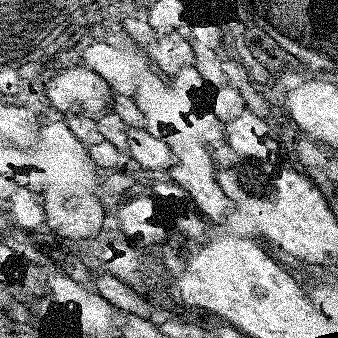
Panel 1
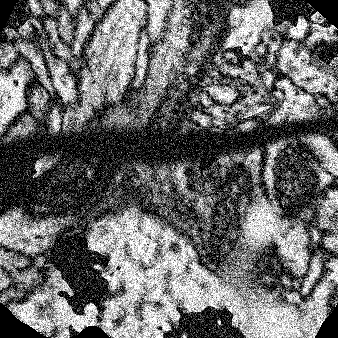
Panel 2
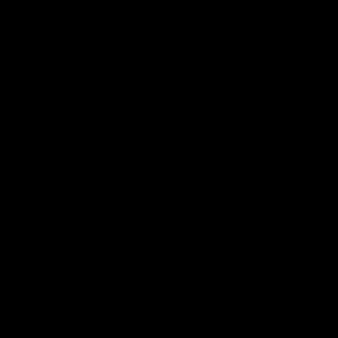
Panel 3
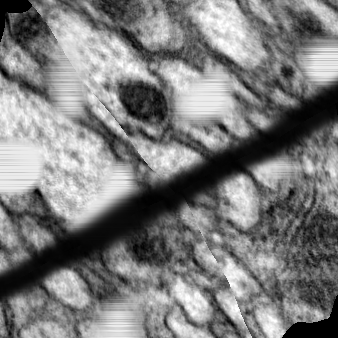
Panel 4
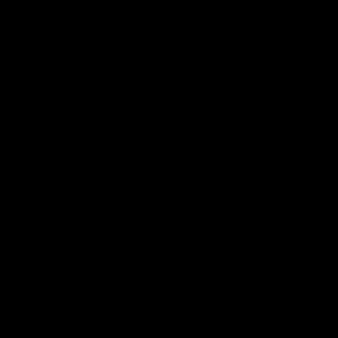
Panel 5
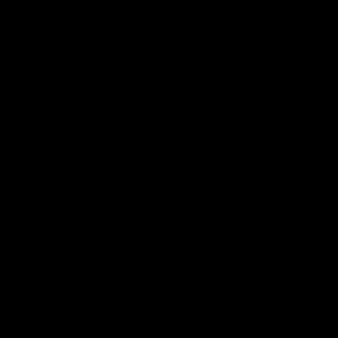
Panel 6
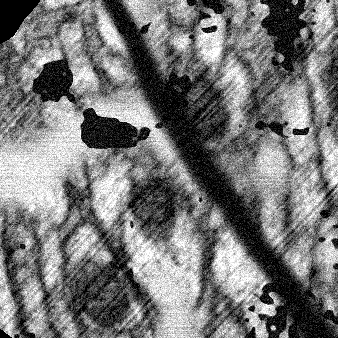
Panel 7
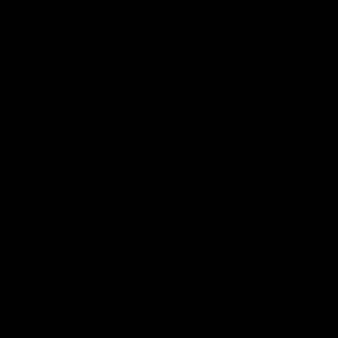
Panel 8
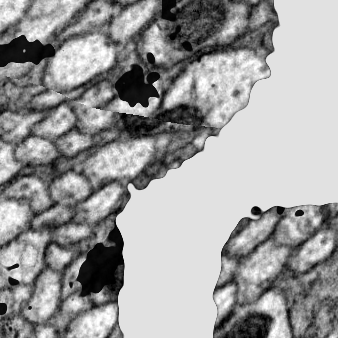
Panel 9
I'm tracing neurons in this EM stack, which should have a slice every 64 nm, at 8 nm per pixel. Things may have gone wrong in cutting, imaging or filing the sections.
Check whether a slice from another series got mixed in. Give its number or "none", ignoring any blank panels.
2

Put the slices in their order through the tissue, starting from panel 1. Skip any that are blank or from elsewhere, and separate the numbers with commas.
1, 4, 7, 9

